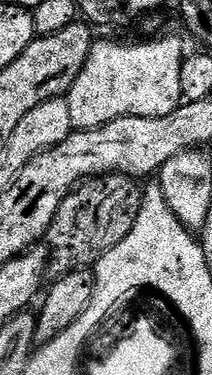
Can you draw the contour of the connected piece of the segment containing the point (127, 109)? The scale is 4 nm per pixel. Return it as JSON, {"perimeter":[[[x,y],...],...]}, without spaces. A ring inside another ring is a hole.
{"perimeter":[[[168,36],[165,40],[156,40],[153,44],[100,44],[93,43],[92,53],[88,55],[88,60],[84,68],[76,76],[76,81],[72,83],[72,88],[66,93],[66,105],[68,117],[73,129],[87,130],[90,128],[100,128],[104,124],[110,123],[118,118],[127,116],[140,117],[148,120],[152,116],[161,115],[160,99],[164,96],[164,91],[174,84],[174,64],[172,60],[179,61],[180,40],[176,36]]]}

